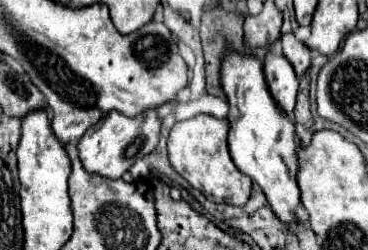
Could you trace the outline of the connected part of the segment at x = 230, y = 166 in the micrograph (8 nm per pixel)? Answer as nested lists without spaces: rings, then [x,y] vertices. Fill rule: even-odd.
[[[195,115],[187,121],[177,121],[169,133],[169,161],[179,175],[191,181],[193,187],[201,187],[201,193],[213,203],[243,205],[251,195],[251,179],[235,167],[227,149],[227,119],[213,115]]]

